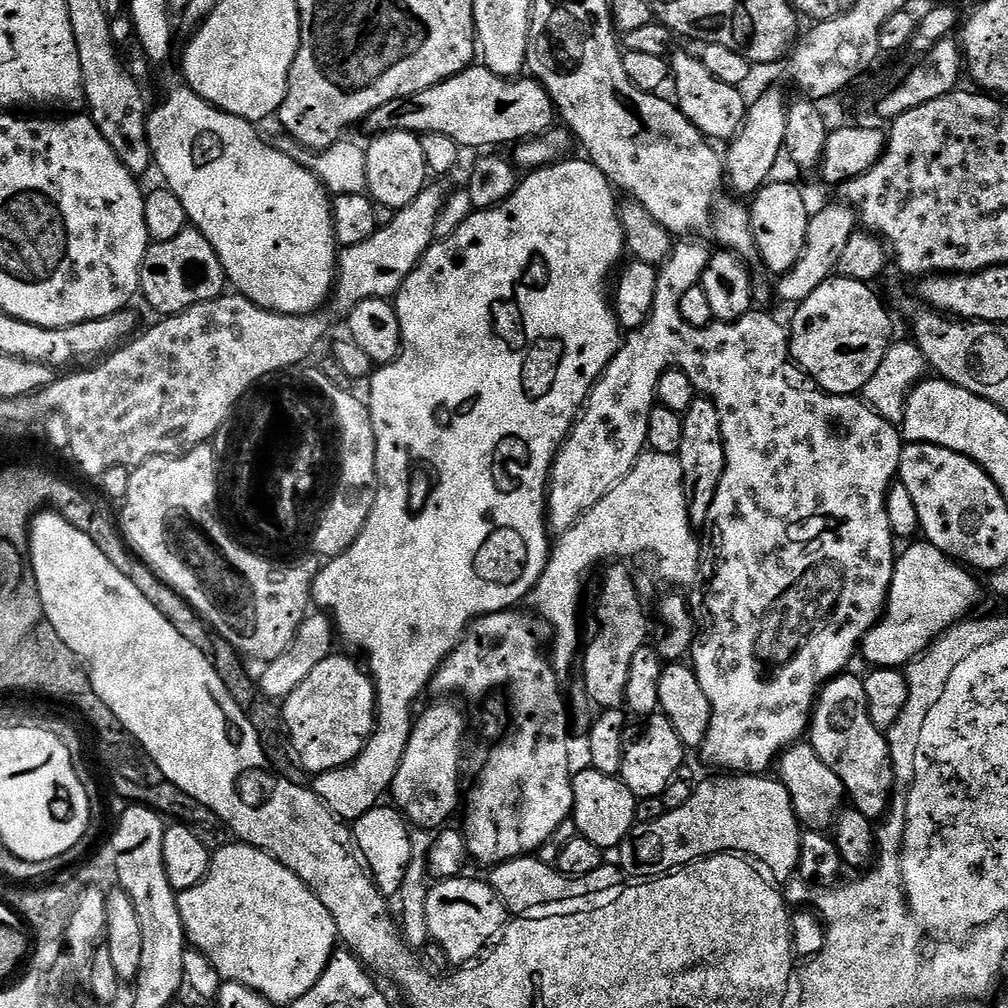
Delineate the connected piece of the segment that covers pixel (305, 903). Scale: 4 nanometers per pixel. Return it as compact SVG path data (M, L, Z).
M231 843L226 845L225 848L215 849L212 852L212 865L208 867L208 874L204 881L198 886L187 888L185 892L177 895L176 901L178 902L178 910L182 914L184 932L188 935L189 945L197 948L202 954L206 954L206 958L210 958L210 962L214 962L214 970L218 970L221 981L245 984L250 990L259 992L275 1006L281 1006L281 1004L290 1006L298 998L306 995L320 981L322 974L328 969L328 964L332 961L332 953L337 951L338 948L336 923L330 914L330 910L326 910L326 906L322 906L322 902L318 902L318 898L309 890L308 885L302 883L289 868L278 863L269 852L263 852L260 848L255 848L253 844Z

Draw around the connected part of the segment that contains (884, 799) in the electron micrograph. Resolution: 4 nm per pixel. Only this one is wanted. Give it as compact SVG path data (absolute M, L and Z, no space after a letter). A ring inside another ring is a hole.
M848 675L829 680L820 689L812 714L810 743L818 758L838 774L850 804L852 800L851 807L876 822L889 811L897 773L892 769L887 735L870 718L864 681L859 675Z

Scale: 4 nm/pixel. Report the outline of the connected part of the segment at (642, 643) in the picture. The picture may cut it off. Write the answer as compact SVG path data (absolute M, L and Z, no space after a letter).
M616 562L604 576L604 585L600 588L600 609L596 612L596 620L600 623L600 629L596 632L596 637L592 642L587 643L582 654L582 664L584 660L584 676L586 678L585 691L589 694L589 699L593 705L597 704L597 709L607 710L610 708L624 708L626 698L626 684L630 682L630 664L634 662L634 654L642 650L649 643L648 640L648 612L644 609L644 604L640 601L640 592L636 589L636 580L632 577L632 572L628 568L623 568L623 563Z

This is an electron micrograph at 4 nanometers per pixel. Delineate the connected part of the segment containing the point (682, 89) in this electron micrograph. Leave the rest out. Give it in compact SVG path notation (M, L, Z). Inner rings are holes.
M673 51L670 56L670 84L676 87L674 103L680 112L709 141L731 141L740 133L746 119L746 99L740 88L726 82L718 82L706 66L702 66L699 55Z

